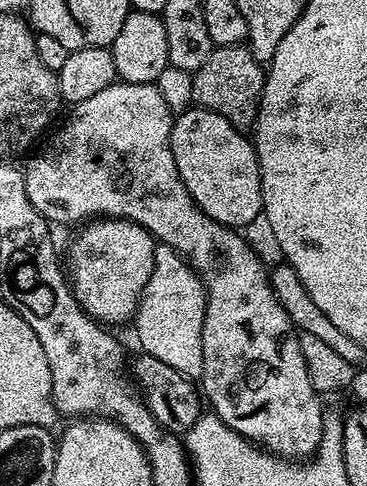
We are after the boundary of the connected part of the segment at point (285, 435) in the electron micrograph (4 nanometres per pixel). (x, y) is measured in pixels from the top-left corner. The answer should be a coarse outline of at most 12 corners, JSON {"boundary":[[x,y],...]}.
{"boundary":[[156,83],[107,85],[24,164],[51,225],[130,219],[203,277],[212,414],[283,459],[325,431],[240,230],[207,217]]}

